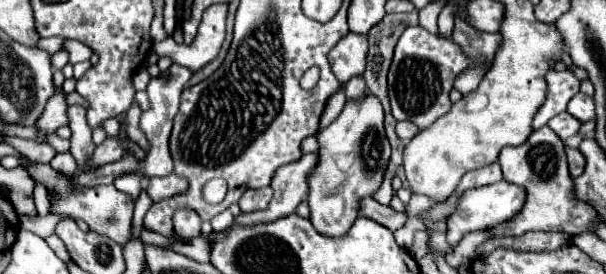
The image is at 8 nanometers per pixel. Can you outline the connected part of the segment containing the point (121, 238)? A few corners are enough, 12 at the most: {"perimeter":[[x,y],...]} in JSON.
{"perimeter":[[49,165],[27,171],[59,199],[51,213],[83,219],[121,247],[133,239],[133,199],[113,185],[73,193]]}

